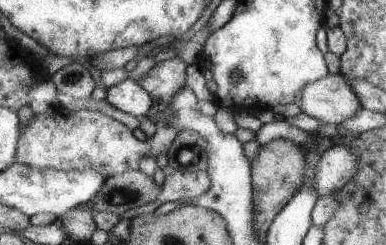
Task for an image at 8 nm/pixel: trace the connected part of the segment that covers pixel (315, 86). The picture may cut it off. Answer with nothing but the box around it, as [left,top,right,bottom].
[294,74,363,125]

